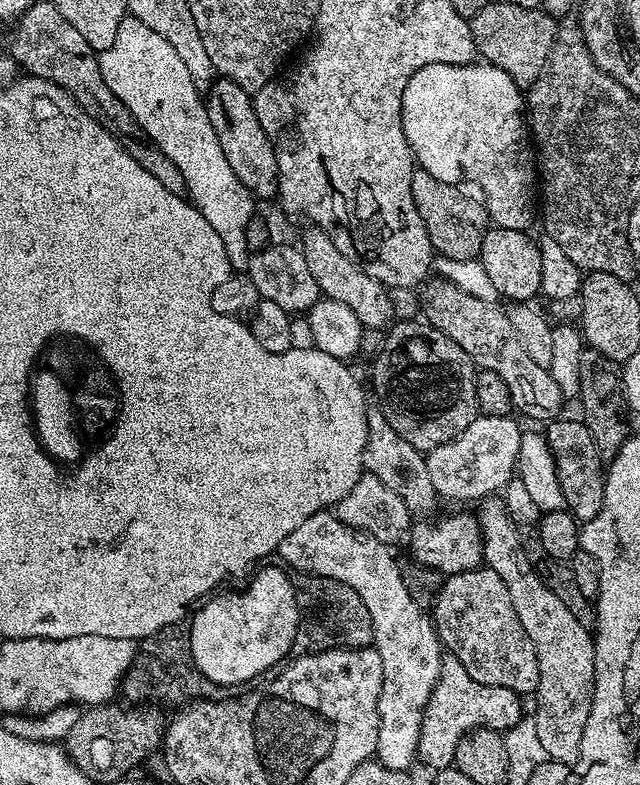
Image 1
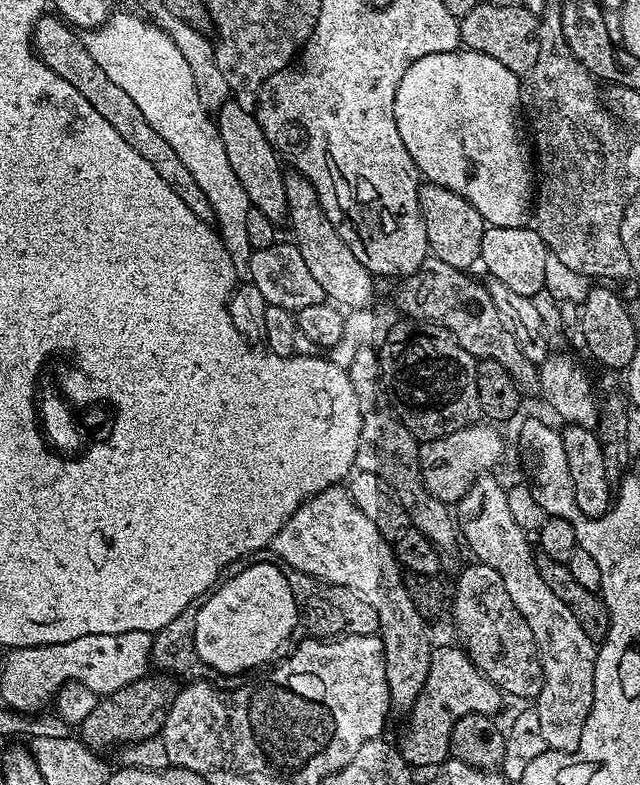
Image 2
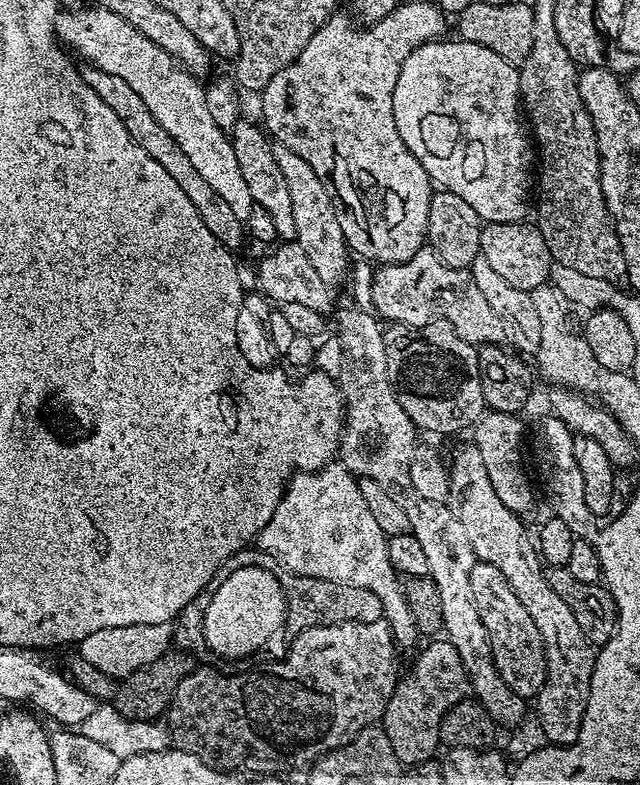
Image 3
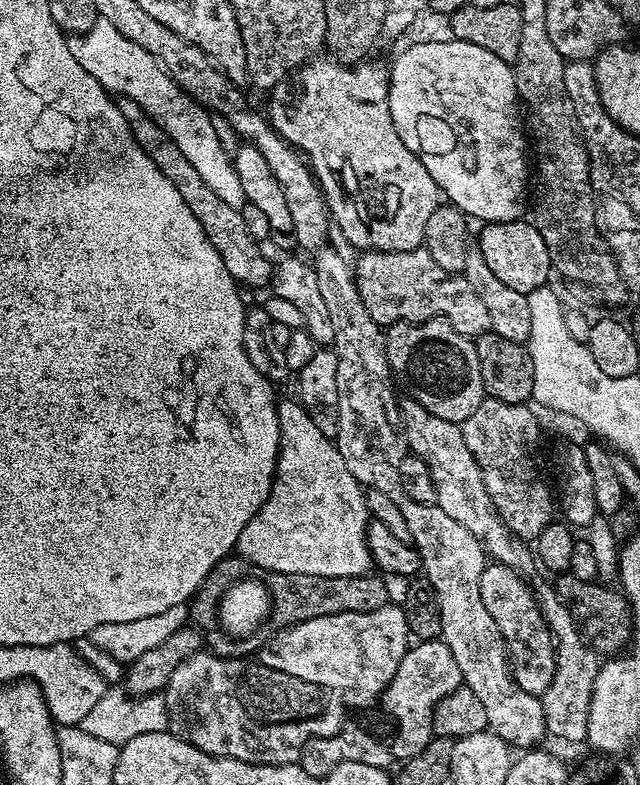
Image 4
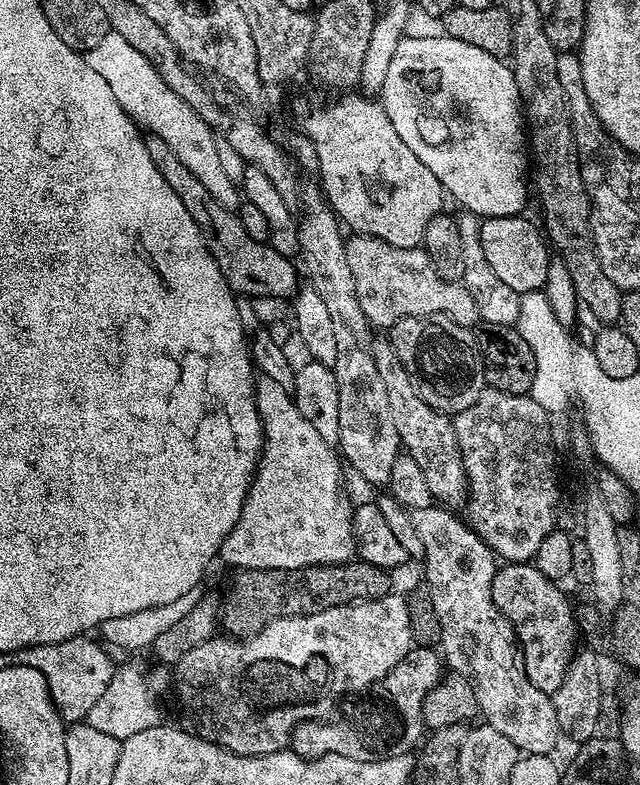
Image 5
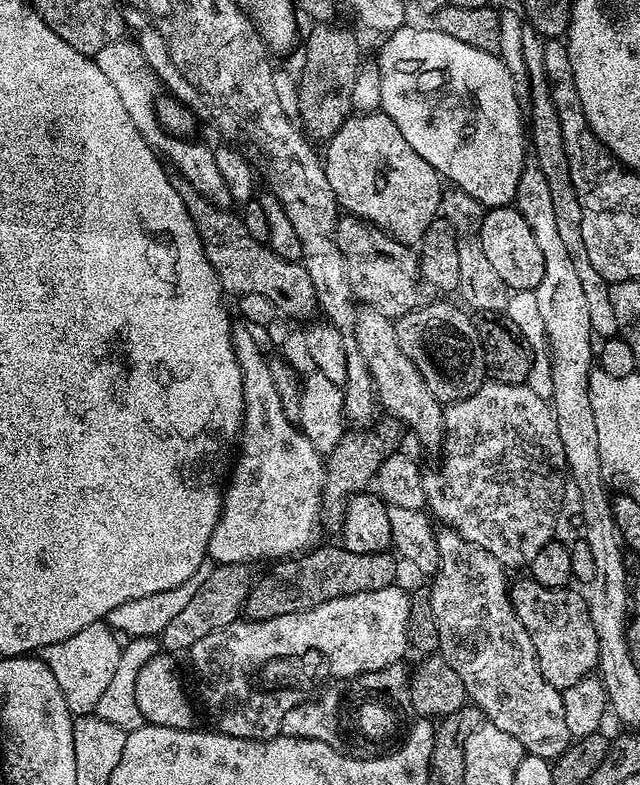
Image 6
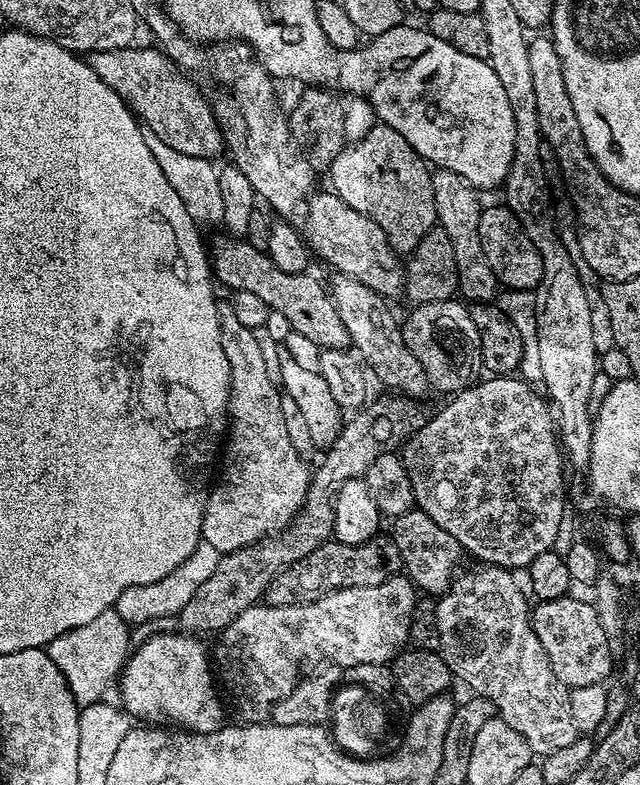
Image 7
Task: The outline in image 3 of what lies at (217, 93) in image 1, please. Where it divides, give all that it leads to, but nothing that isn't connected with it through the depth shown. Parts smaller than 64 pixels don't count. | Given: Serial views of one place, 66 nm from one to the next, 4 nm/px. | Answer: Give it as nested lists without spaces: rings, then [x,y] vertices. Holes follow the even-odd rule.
[[[241,118],[232,127],[230,139],[234,146],[234,159],[238,161],[242,179],[250,190],[253,205],[270,214],[270,222],[274,222],[274,230],[281,241],[292,242],[296,239],[296,231],[294,213],[290,207],[290,190],[286,187],[286,178],[282,178],[282,170],[278,170],[278,164],[274,162],[273,143],[265,129],[259,123],[256,124],[251,124],[247,118]]]

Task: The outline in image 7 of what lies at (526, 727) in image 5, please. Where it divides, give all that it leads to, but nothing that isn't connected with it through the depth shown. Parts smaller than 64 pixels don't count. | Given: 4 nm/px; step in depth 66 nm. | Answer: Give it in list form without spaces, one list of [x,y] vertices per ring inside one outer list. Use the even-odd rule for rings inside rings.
[[[476,566],[473,572],[464,572],[448,585],[448,591],[436,600],[436,617],[440,635],[440,657],[446,662],[453,677],[472,687],[477,696],[485,696],[492,703],[499,719],[505,720],[514,730],[526,738],[530,750],[543,758],[554,754],[562,746],[570,746],[577,738],[574,714],[570,714],[570,689],[563,684],[550,664],[550,658],[538,634],[532,629],[532,614],[525,589],[516,585],[516,580],[507,568]]]

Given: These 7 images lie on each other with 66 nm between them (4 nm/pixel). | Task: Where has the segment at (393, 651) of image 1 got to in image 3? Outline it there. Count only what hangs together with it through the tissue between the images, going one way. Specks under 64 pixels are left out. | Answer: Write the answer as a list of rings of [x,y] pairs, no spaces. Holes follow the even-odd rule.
[[[333,462],[317,472],[297,471],[289,479],[274,514],[266,522],[266,526],[262,526],[258,537],[259,544],[266,555],[273,556],[284,567],[285,573],[308,575],[310,578],[325,579],[326,582],[342,582],[346,586],[362,586],[362,590],[378,594],[378,602],[382,602],[384,611],[382,619],[391,630],[397,645],[404,649],[418,640],[416,623],[410,614],[410,606],[406,606],[401,577],[390,562],[388,537],[384,535],[382,526],[378,526],[374,514],[370,514],[366,498],[362,498],[360,480],[343,464]]]

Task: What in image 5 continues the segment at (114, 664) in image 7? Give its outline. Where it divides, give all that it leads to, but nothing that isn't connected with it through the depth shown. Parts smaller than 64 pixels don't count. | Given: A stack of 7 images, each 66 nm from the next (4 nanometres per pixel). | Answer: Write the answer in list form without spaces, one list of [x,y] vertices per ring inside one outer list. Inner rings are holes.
[[[91,635],[75,636],[57,644],[39,644],[33,648],[19,648],[14,653],[15,663],[22,666],[34,666],[38,674],[46,678],[50,686],[52,700],[65,725],[72,726],[87,721],[93,705],[110,685],[114,663],[109,656],[109,649],[99,639],[91,640]]]

